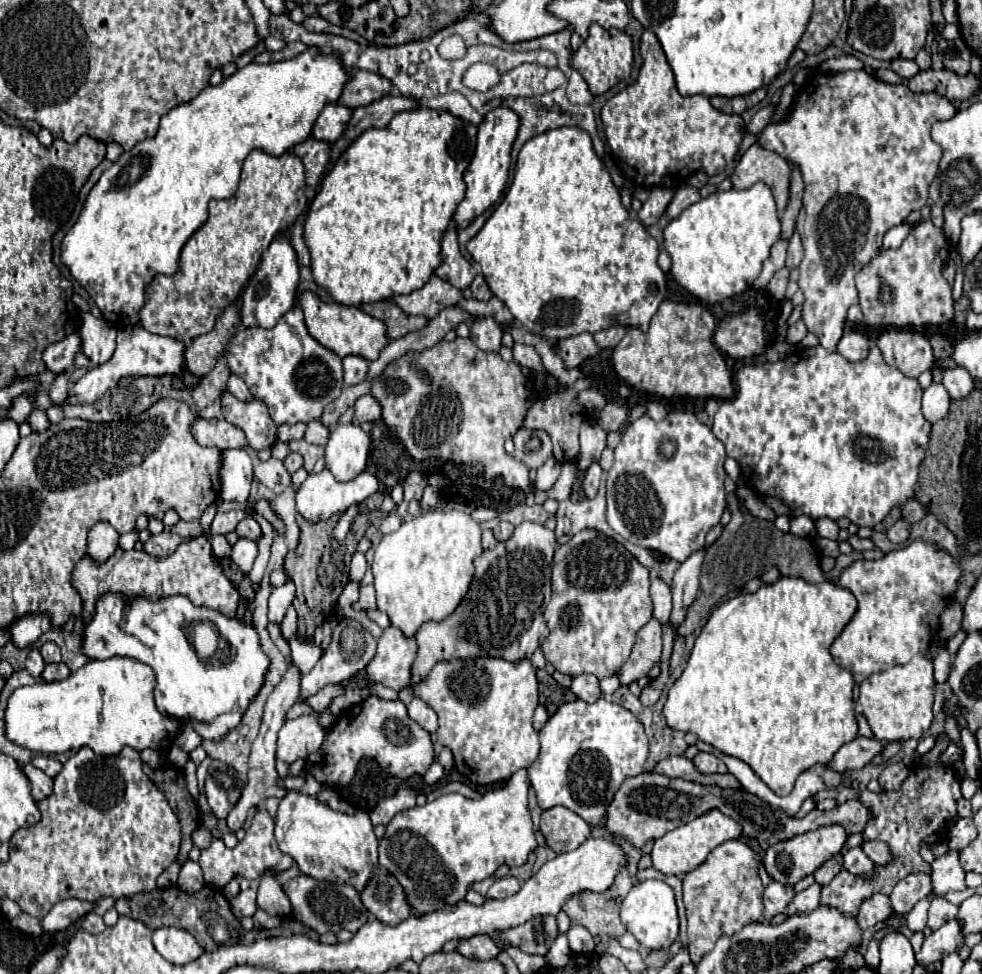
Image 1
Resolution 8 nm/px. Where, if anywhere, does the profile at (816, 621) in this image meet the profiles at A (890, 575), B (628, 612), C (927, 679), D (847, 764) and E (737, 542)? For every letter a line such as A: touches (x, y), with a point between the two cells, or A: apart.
A: touches (843, 629)
B: apart
C: touches (855, 705)
D: touches (839, 748)
E: touches (804, 579)

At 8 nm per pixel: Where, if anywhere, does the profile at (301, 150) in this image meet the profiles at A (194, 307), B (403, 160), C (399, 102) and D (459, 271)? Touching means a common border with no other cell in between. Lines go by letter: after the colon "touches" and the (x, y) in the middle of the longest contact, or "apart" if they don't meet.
A: touches (304, 168)
B: touches (321, 179)
C: touches (330, 155)
D: apart

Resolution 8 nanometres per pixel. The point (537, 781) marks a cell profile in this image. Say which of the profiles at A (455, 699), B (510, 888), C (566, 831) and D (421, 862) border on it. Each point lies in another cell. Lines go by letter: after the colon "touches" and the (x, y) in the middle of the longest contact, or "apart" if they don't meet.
A: touches (538, 752)
B: apart
C: touches (570, 810)
D: touches (529, 778)

